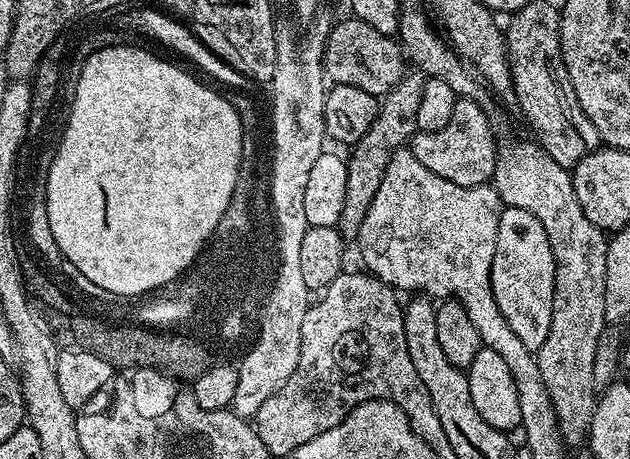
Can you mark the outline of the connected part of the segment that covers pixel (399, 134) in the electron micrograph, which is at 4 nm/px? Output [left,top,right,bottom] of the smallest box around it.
[336,72,426,240]

